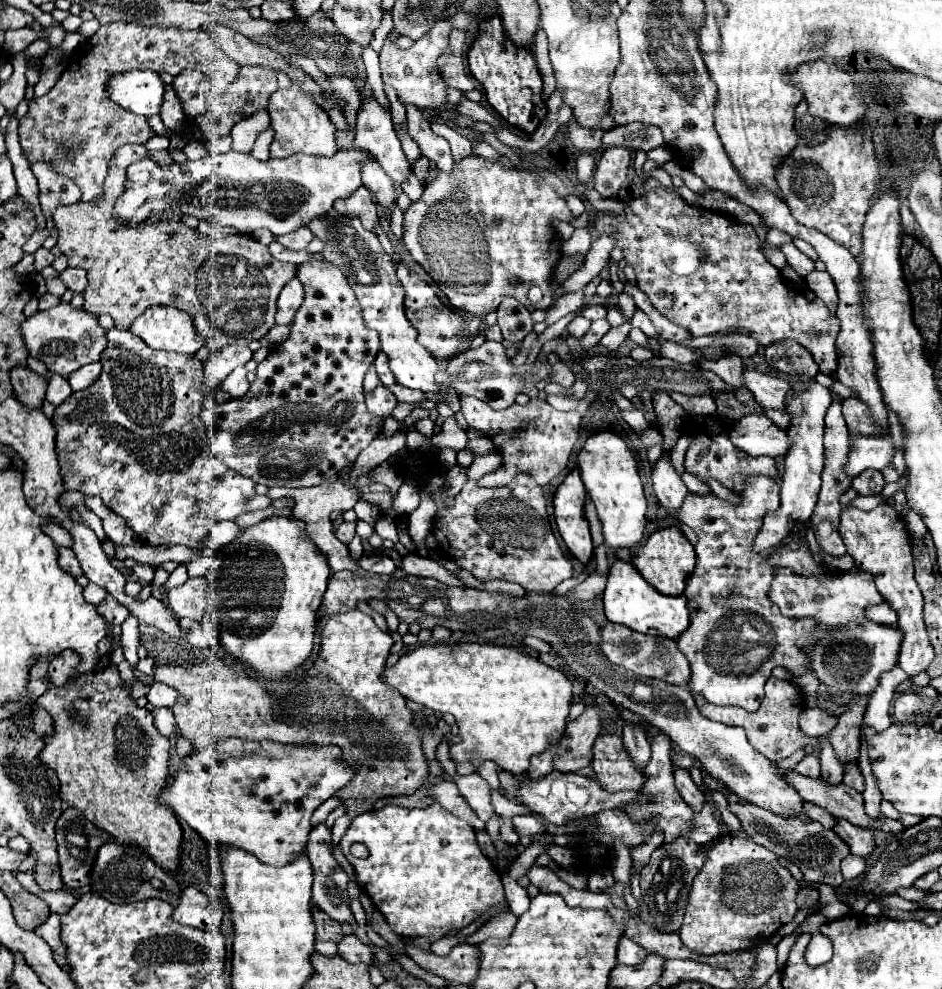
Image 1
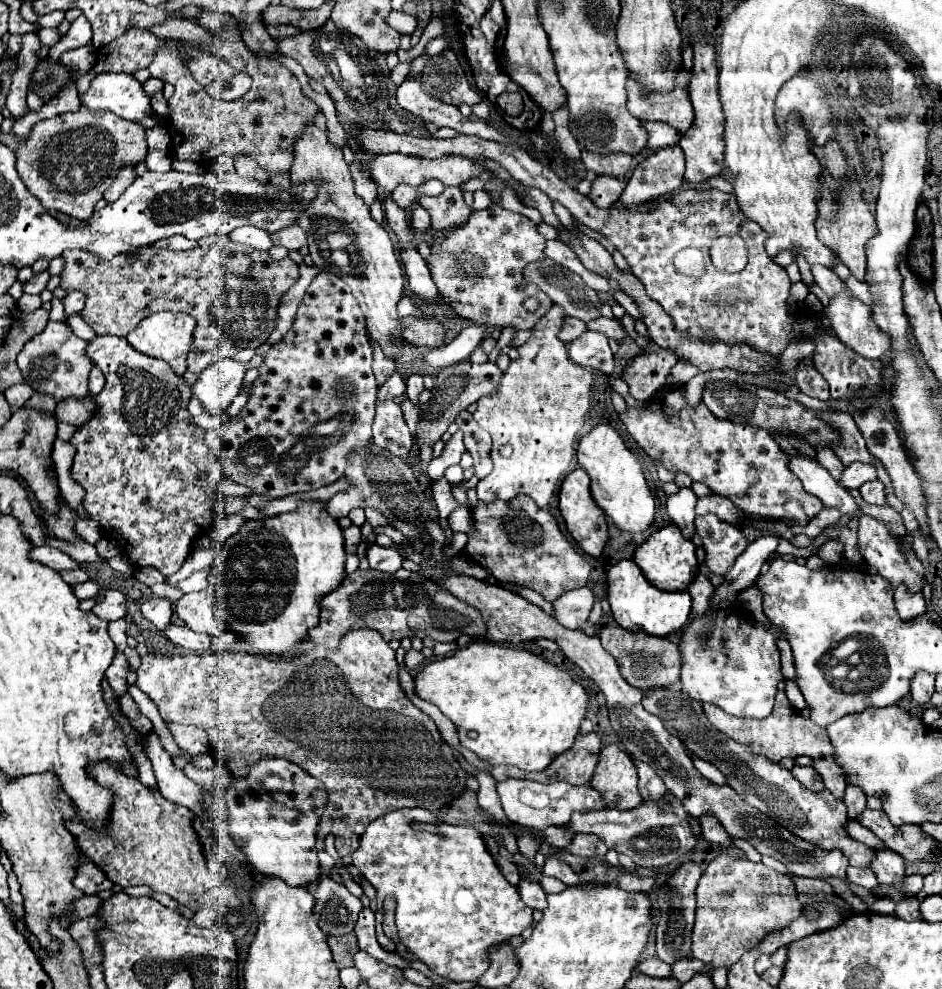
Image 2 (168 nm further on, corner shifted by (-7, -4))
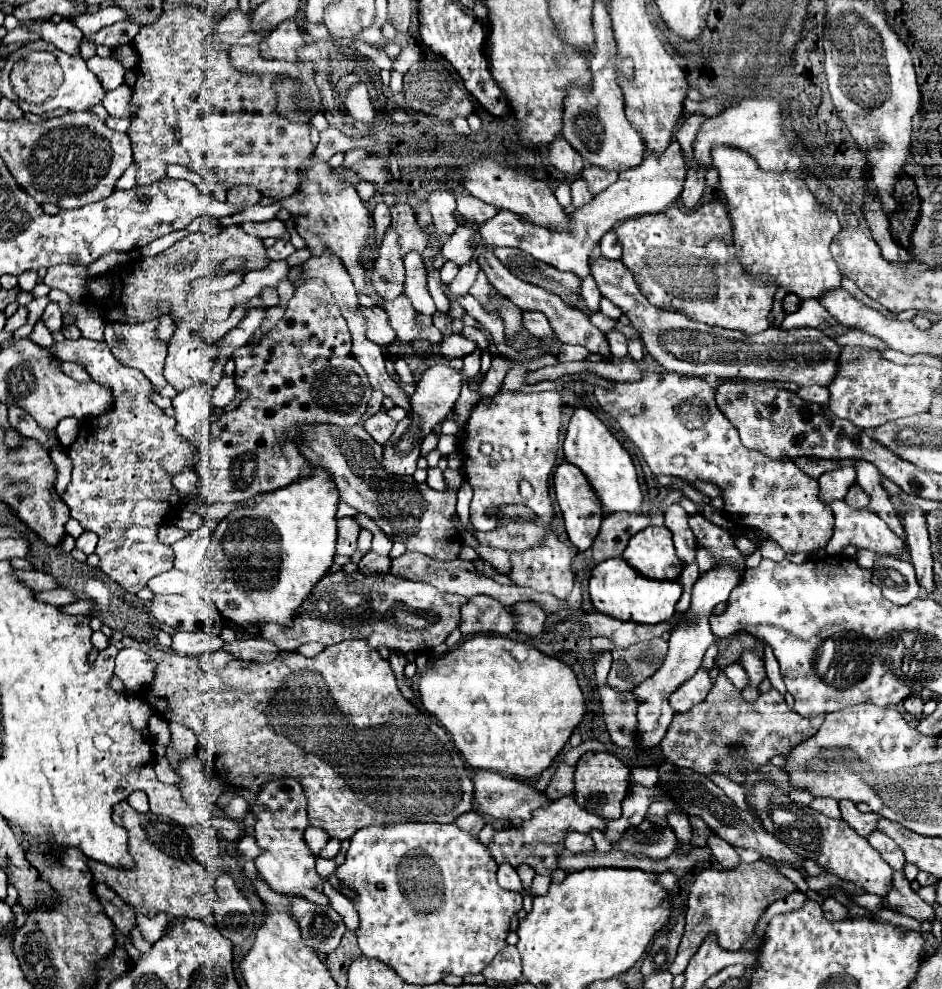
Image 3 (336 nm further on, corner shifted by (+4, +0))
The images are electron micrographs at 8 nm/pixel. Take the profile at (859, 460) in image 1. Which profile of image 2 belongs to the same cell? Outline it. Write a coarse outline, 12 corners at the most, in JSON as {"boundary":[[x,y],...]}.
{"boundary":[[851,464],[839,484],[857,490],[877,478],[873,464]]}

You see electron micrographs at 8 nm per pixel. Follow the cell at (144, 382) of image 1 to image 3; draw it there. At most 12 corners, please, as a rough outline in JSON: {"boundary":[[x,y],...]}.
{"boundary":[[106,342],[54,344],[112,390],[66,448],[62,500],[100,570],[136,594],[168,572],[158,528],[200,448]]}

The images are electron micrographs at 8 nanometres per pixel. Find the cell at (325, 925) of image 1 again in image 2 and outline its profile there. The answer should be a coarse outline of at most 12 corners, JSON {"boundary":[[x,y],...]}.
{"boundary":[[351,932],[329,938],[329,948],[339,968],[353,966],[359,950]]}

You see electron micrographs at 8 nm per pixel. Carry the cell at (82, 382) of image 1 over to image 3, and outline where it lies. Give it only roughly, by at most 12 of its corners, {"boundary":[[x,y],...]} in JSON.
{"boundary":[[64,362],[64,370],[78,382],[90,382],[90,374],[80,364]]}

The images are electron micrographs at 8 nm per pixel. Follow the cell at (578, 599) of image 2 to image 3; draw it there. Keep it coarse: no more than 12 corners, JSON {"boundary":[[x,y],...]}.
{"boundary":[[518,602],[518,632],[538,636],[548,614],[536,602]]}

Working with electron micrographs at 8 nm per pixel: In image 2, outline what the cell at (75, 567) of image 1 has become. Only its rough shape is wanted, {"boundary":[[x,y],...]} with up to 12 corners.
{"boundary":[[33,546],[29,558],[53,570],[79,566],[65,552]]}

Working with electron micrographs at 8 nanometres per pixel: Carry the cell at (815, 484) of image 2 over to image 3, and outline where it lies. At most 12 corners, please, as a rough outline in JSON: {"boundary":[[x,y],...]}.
{"boundary":[[832,500],[836,526],[826,546],[898,554],[898,538],[878,514]]}

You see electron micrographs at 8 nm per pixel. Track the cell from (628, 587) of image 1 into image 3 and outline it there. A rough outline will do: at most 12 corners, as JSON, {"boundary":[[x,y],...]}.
{"boundary":[[622,558],[590,576],[598,612],[638,624],[674,616],[682,586]]}

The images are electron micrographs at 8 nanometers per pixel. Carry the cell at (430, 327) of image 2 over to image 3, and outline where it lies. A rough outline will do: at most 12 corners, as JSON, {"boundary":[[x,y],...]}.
{"boundary":[[360,306],[368,320],[366,336],[392,344],[396,332],[380,306]]}

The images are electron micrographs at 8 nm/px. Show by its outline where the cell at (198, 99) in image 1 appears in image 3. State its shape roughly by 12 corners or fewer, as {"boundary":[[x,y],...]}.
{"boundary":[[168,4],[134,38],[136,184],[168,164],[282,200],[310,124]]}

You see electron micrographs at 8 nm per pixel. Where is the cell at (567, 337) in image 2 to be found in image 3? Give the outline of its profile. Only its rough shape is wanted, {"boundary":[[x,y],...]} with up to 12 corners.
{"boundary":[[524,312],[524,328],[536,338],[552,336],[548,318]]}

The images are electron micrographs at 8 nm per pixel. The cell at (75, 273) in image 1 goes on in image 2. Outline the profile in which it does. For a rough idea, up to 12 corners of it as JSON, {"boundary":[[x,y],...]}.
{"boundary":[[71,290],[63,298],[65,314],[79,314],[85,306],[85,294]]}

